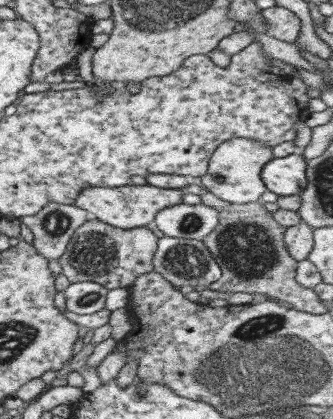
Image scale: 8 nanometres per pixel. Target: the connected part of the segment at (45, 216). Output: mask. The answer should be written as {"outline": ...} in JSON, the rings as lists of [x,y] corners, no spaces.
{"outline":[[[48,203],[38,214],[22,216],[19,219],[33,232],[33,246],[38,255],[42,255],[50,262],[64,255],[74,231],[92,218],[92,214],[75,204]]]}

